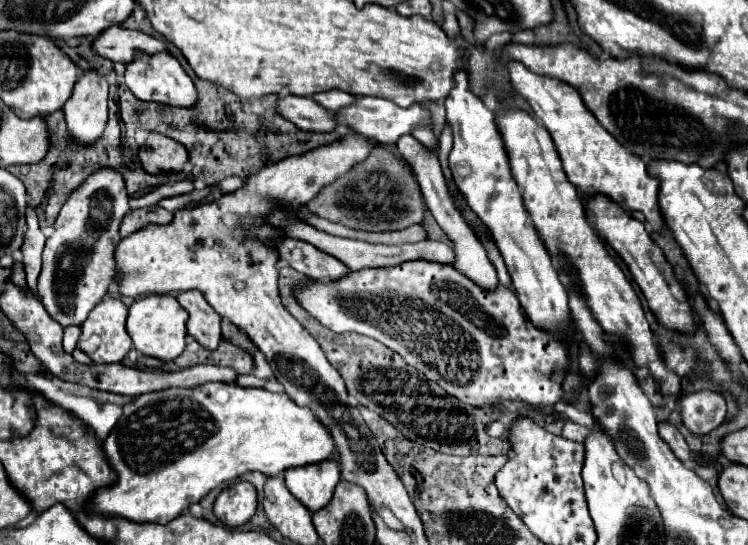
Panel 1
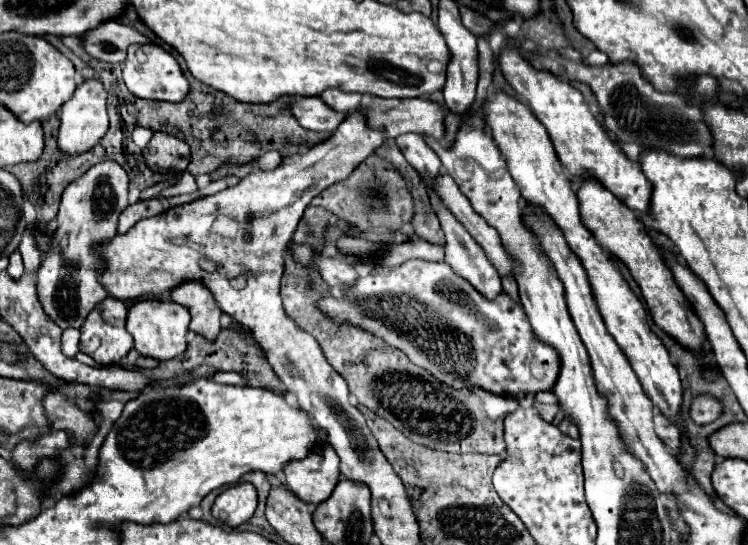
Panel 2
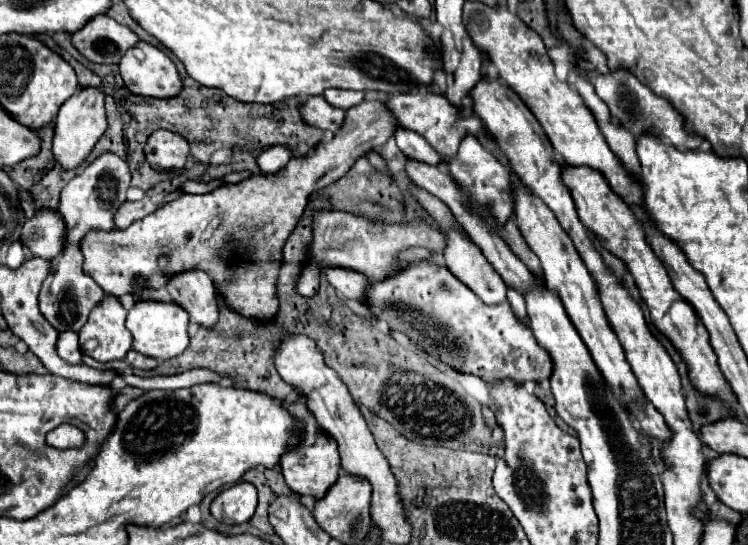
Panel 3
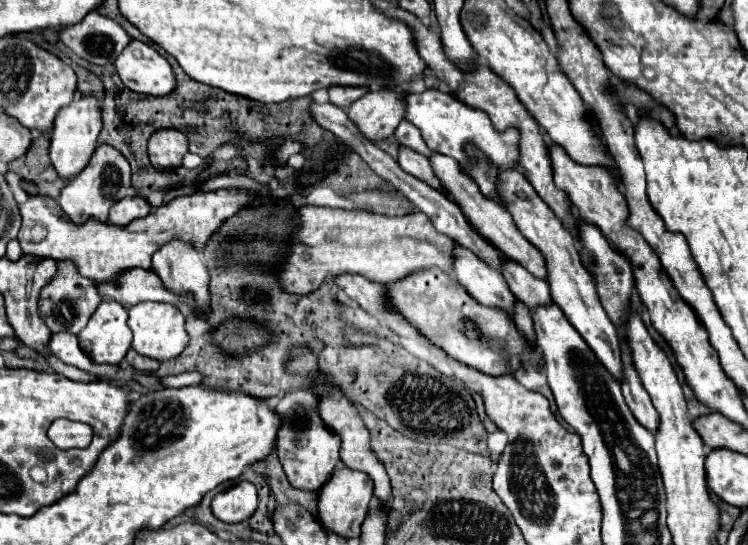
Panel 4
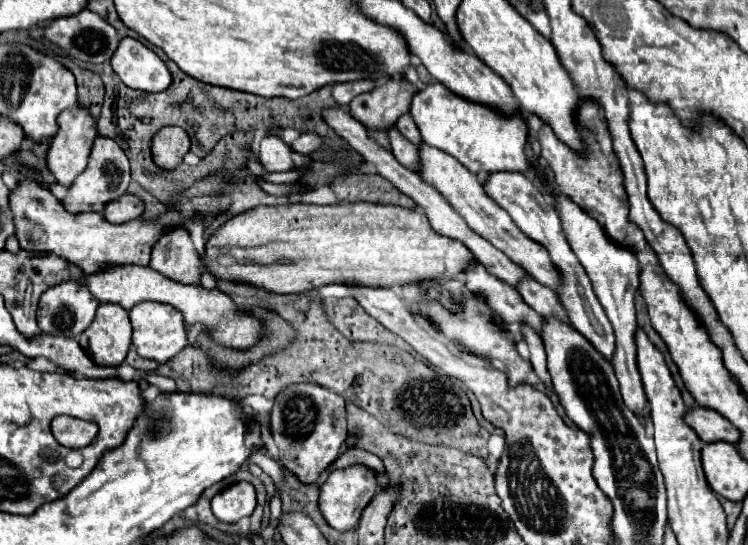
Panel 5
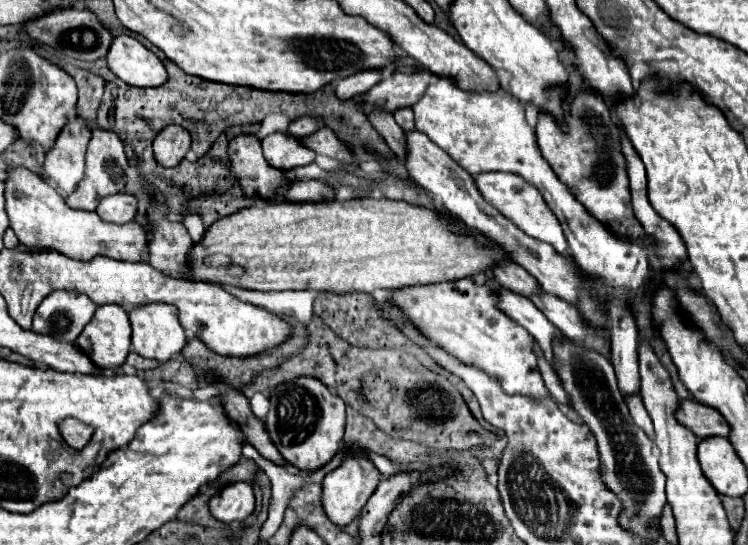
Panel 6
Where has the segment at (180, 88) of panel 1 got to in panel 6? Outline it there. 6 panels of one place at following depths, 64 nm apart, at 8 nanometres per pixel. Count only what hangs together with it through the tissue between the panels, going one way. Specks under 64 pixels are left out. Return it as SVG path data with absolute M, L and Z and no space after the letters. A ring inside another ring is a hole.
M116 36L106 56L108 68L130 86L160 86L168 78L158 56L136 38Z

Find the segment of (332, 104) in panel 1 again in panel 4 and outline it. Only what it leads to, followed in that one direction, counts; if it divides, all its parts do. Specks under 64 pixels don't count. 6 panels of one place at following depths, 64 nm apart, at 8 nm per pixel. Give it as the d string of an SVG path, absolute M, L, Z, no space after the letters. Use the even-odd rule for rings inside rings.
M332 86L328 88L330 94L330 102L340 106L340 108L348 108L354 100L358 100L360 96L364 96L368 92L368 86L356 86L356 88L348 88L348 86Z

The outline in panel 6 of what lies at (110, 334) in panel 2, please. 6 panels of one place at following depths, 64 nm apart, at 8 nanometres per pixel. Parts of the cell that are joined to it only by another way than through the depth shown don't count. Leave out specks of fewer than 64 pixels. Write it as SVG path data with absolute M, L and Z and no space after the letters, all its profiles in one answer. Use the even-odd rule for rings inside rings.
M116 304L100 306L94 318L86 324L82 336L90 342L94 352L90 360L102 368L112 370L124 364L130 352L130 322L124 308Z

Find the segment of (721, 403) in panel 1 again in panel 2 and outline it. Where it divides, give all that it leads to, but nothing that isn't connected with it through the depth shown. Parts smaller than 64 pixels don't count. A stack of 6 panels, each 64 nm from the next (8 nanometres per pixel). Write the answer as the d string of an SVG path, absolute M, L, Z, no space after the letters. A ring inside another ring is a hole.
M702 394L702 396L696 396L692 400L692 406L690 406L690 416L696 424L708 424L712 422L714 418L718 418L722 410L722 404L710 396L710 394Z

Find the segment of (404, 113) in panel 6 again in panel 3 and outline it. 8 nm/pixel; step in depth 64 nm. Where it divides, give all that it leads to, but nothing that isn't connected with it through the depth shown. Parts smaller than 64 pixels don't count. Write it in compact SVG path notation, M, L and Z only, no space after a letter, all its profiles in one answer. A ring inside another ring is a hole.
M398 128L396 130L396 144L398 148L408 156L408 158L416 158L422 162L428 162L432 166L436 166L440 162L440 154L418 134L412 132L408 128Z

